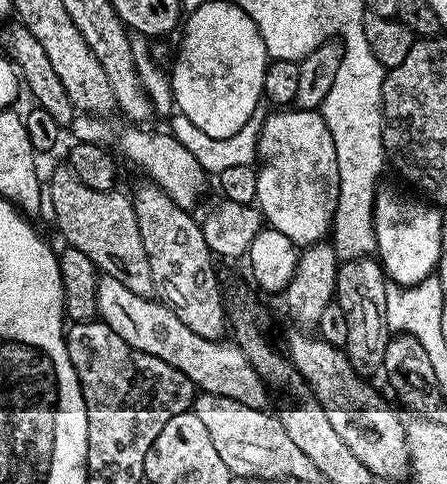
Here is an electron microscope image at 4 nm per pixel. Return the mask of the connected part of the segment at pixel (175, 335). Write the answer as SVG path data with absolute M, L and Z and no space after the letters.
M108 274L102 275L97 284L98 317L125 344L145 352L149 356L157 356L157 360L165 360L173 368L185 372L189 380L204 394L216 394L217 396L229 396L229 400L237 400L249 408L264 409L268 404L267 383L257 376L253 364L241 352L241 348L231 340L205 340L205 336L197 336L197 332L189 332L181 320L169 307L155 298L142 298L137 292L129 292L121 280L117 280Z

